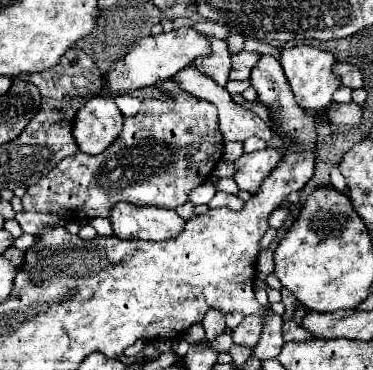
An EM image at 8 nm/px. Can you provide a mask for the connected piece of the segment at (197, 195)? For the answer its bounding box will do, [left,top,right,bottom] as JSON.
[189,181,215,205]

